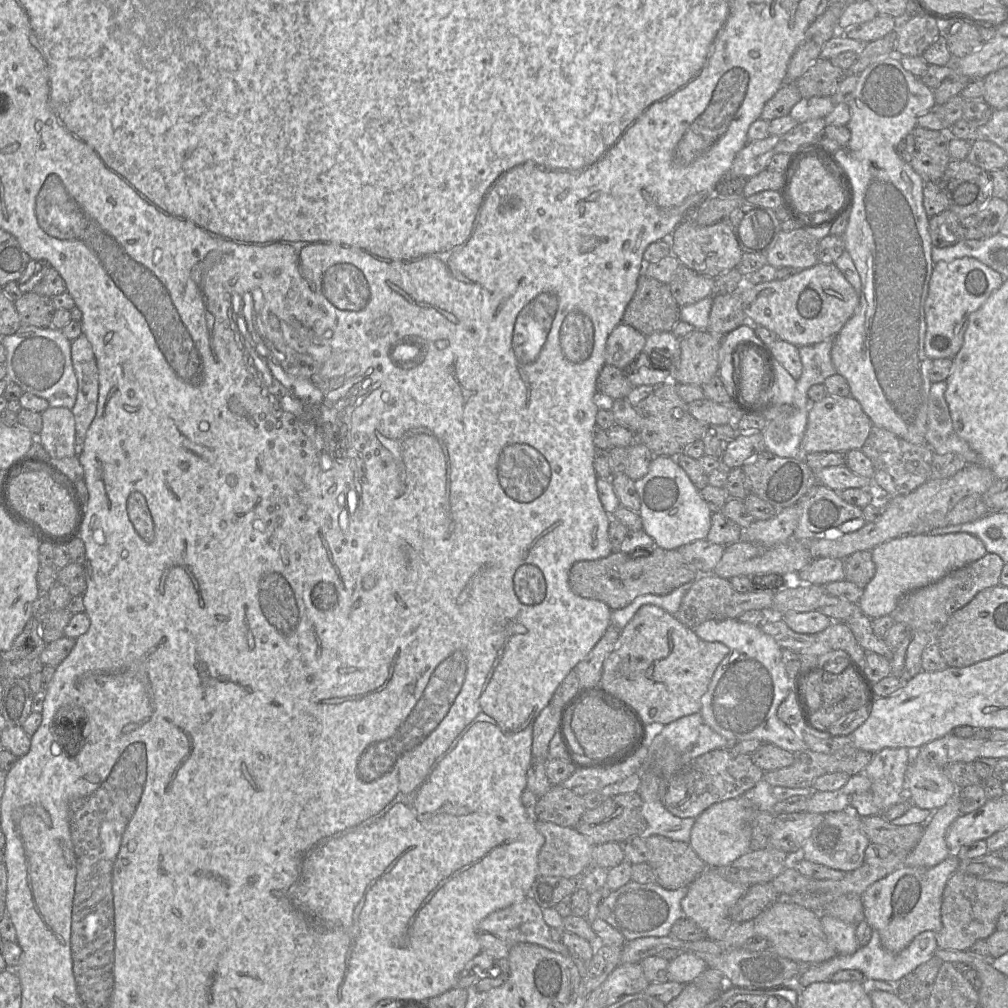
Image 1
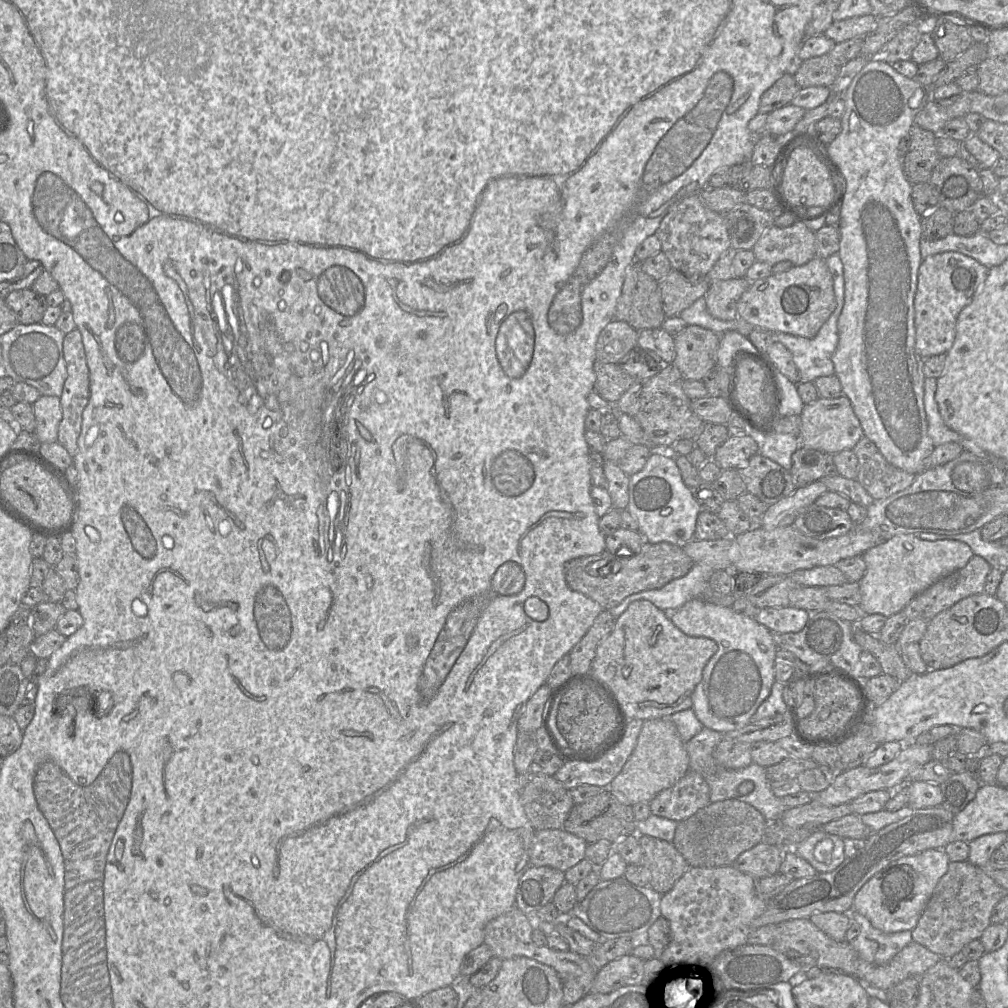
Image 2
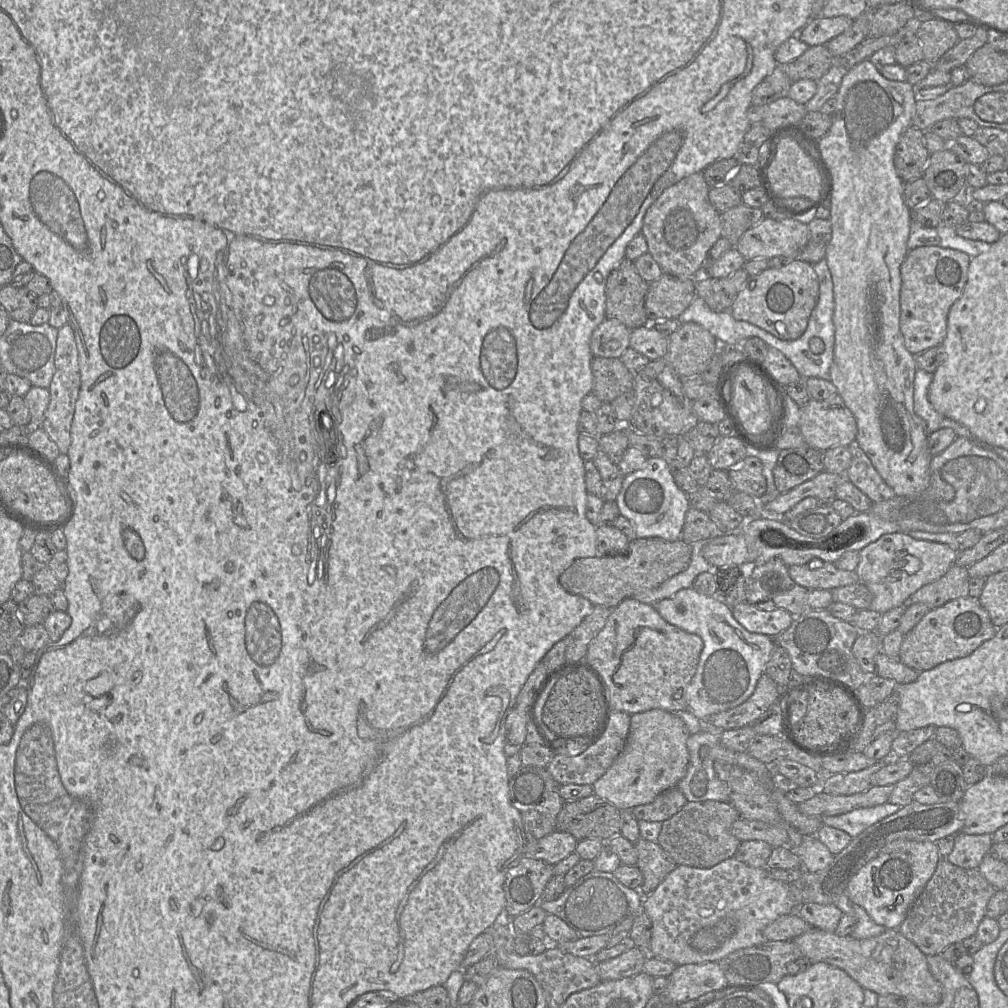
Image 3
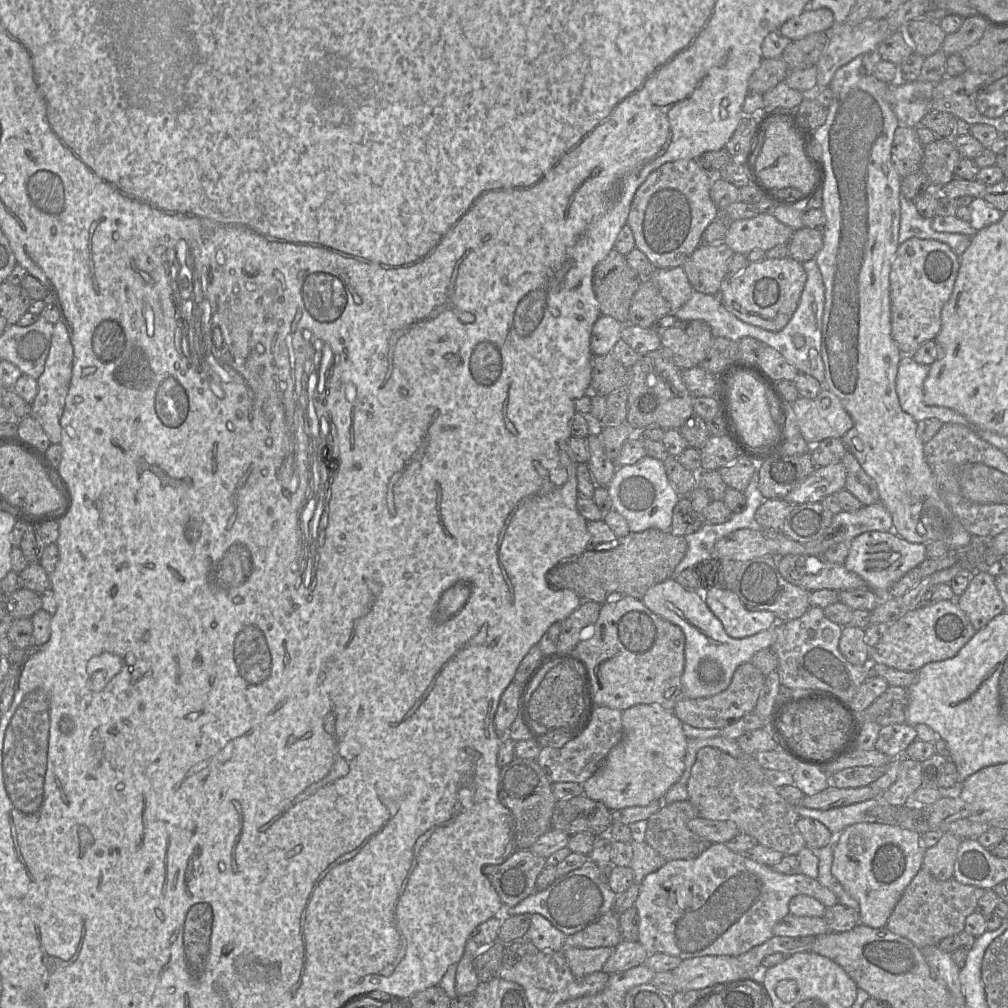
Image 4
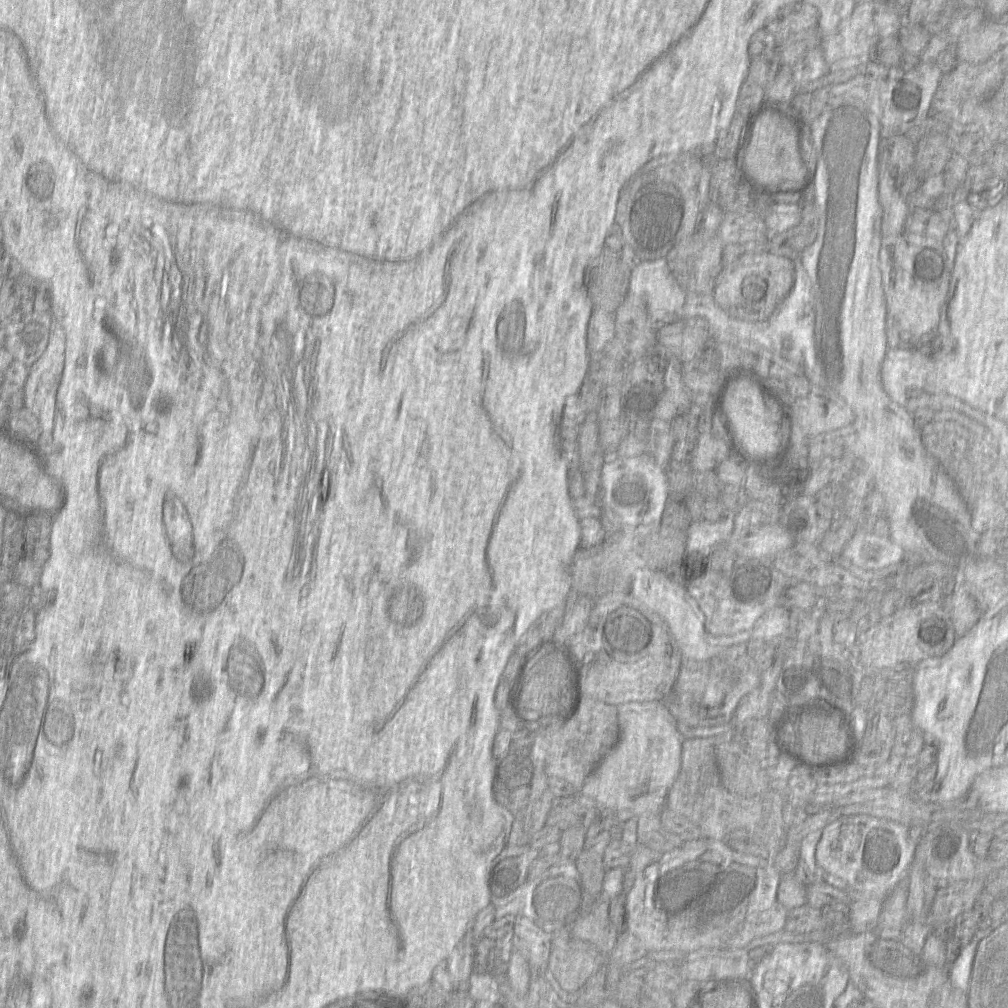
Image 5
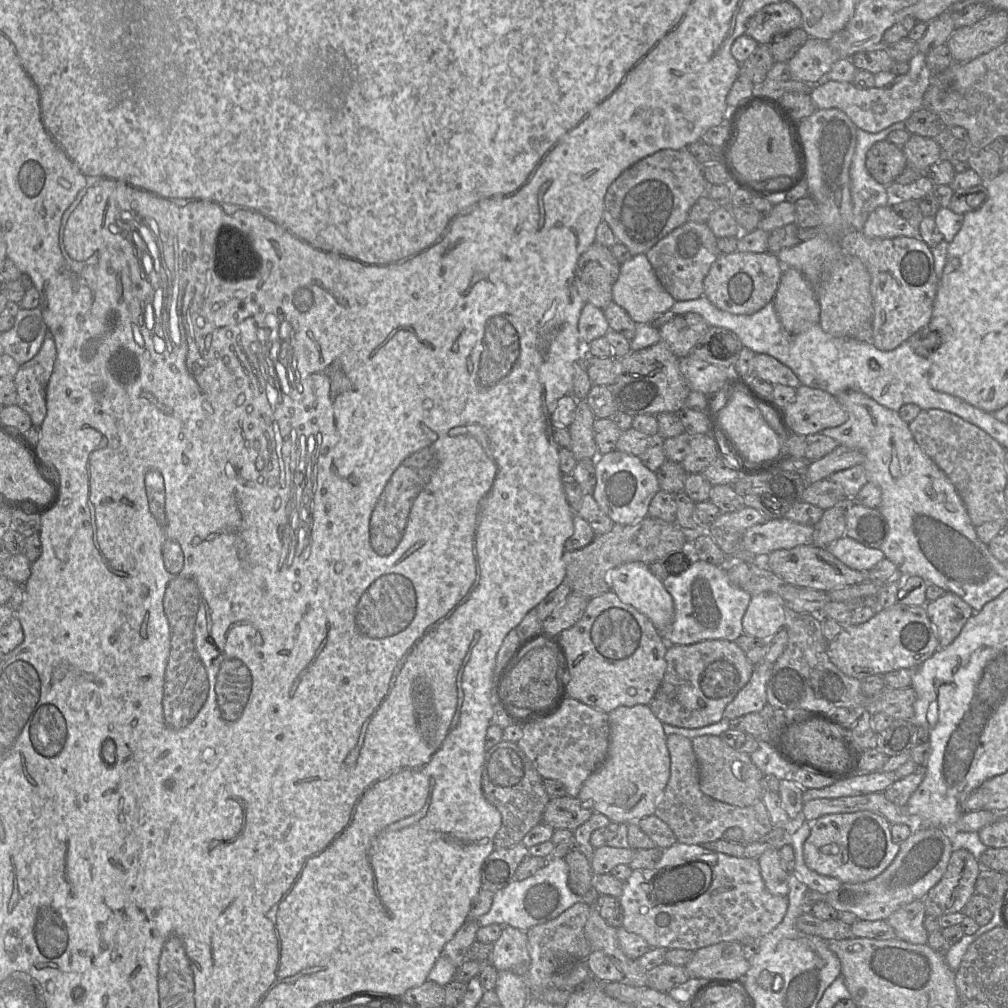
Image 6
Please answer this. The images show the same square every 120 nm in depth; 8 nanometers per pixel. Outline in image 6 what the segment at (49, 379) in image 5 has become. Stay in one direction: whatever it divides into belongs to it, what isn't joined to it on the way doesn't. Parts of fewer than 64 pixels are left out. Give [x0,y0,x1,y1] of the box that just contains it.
[13,331,56,427]

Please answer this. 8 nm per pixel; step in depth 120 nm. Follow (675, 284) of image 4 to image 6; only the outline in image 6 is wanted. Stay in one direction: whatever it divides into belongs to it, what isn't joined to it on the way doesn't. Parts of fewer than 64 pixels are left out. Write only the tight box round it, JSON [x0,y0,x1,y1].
[612,254,676,324]

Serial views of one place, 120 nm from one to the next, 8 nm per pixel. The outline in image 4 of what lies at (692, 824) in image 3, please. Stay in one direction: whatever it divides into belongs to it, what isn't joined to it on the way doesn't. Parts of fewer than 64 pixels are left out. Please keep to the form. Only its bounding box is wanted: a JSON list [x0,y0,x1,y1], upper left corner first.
[644,800,711,861]

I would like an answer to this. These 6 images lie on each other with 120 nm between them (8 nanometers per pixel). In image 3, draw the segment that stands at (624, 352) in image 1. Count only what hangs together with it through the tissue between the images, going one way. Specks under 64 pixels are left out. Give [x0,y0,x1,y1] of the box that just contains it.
[590,319,631,358]

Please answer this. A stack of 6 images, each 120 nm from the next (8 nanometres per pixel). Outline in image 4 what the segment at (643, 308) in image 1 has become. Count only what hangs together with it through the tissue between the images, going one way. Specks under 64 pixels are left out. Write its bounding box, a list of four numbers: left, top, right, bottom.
[593,250,641,324]

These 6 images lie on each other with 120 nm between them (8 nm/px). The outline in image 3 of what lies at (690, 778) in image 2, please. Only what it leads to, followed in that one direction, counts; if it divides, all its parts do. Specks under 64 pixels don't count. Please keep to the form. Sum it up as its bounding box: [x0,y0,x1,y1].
[629,787,687,822]

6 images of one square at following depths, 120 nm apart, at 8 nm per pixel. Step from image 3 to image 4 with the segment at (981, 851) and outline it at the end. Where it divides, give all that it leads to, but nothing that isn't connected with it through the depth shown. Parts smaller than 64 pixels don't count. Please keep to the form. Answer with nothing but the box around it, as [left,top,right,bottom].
[922,834,962,881]

